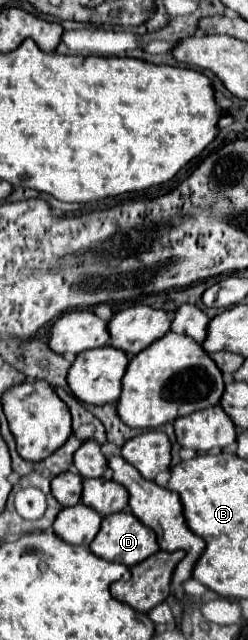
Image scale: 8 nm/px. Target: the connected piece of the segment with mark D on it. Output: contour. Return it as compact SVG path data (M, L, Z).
M113 513L103 517L101 531L89 545L91 553L133 567L159 551L153 529L145 527L133 513Z

